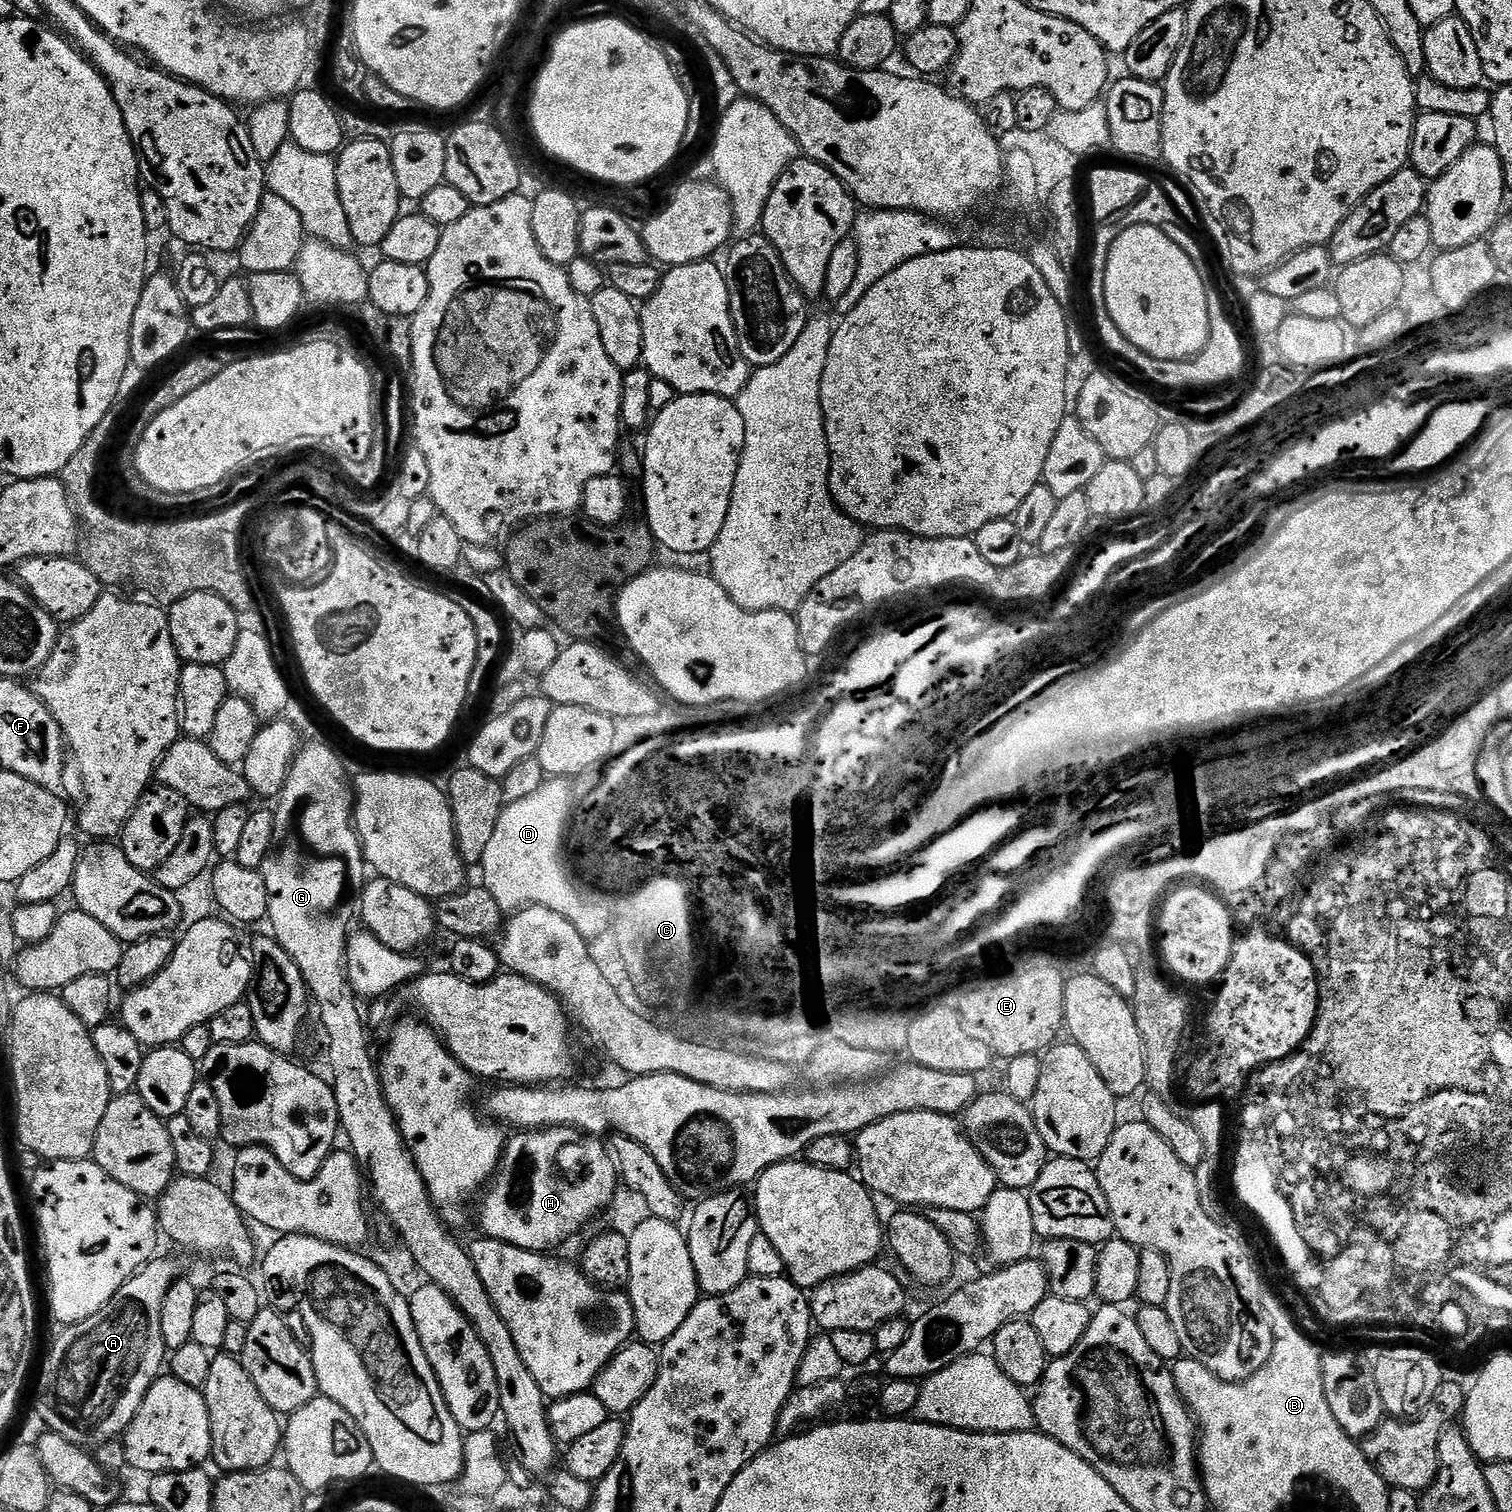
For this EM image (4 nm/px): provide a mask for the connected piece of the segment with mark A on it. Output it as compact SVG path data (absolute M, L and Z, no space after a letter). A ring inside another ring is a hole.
M160 1259L149 1260L124 1283L114 1298L110 1298L110 1302L106 1302L106 1306L102 1306L102 1310L98 1310L98 1314L67 1325L40 1364L40 1377L36 1380L36 1412L47 1431L58 1434L78 1448L94 1450L100 1444L123 1437L142 1406L144 1395L161 1375L160 1367L163 1364L165 1367L166 1349L160 1333L162 1298L178 1278L178 1272L174 1261Z

